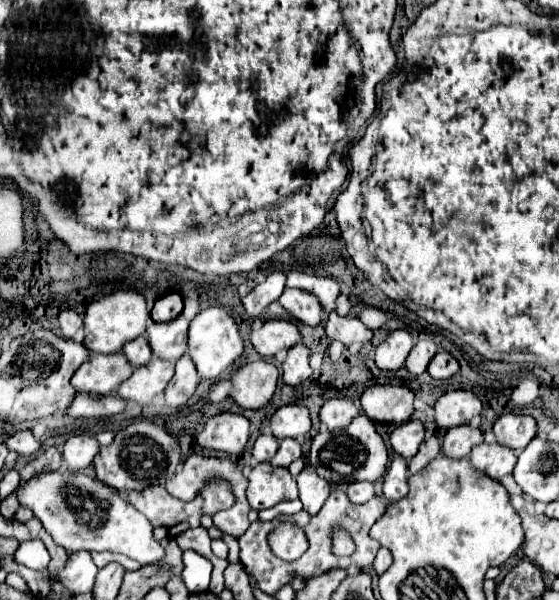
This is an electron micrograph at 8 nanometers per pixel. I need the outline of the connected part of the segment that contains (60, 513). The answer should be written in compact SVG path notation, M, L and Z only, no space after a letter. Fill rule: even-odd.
M50 471L50 473L36 473L32 479L22 481L18 485L18 501L24 507L32 509L34 517L38 517L42 521L42 525L48 533L58 533L58 545L62 545L68 551L80 551L80 549L114 551L114 553L128 555L130 559L136 559L142 565L155 564L164 559L164 549L154 539L150 521L138 509L130 507L130 503L126 503L116 489L102 485L102 481L98 481L94 475L88 475L84 471L78 471L76 475L72 475L70 483L66 483L66 479L62 479L62 471ZM70 483L74 483L74 487L78 487L82 495L90 495L96 501L100 501L100 499L110 501L110 509L108 509L102 525L92 529L66 503L66 485L70 485Z

